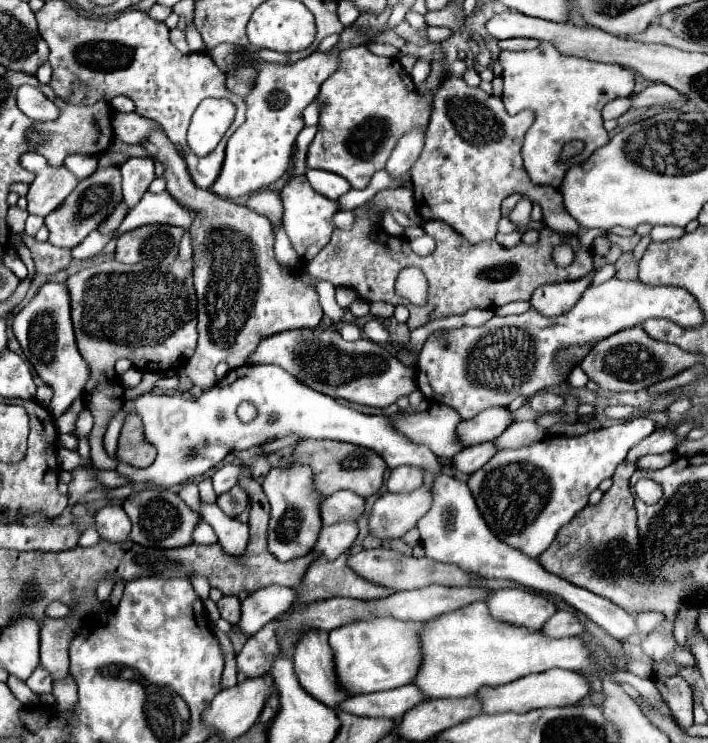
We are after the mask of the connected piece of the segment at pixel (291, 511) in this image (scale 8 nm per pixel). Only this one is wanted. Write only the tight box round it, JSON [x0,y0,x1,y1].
[263,465,321,561]

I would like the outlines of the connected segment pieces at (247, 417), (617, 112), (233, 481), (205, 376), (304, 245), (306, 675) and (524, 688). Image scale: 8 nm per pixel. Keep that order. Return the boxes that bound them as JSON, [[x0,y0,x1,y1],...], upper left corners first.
[[237,401,256,423],[603,97,631,119],[211,465,251,495],[141,123,323,387],[281,177,339,263],[293,629,347,707],[475,669,589,713]]

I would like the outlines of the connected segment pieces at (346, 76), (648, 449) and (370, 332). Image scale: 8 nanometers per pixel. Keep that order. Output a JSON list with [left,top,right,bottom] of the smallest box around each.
[[307,45,431,189],[627,429,679,463],[363,319,389,343]]

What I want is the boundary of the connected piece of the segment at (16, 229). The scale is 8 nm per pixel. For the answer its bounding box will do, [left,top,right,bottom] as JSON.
[9,205,27,233]

